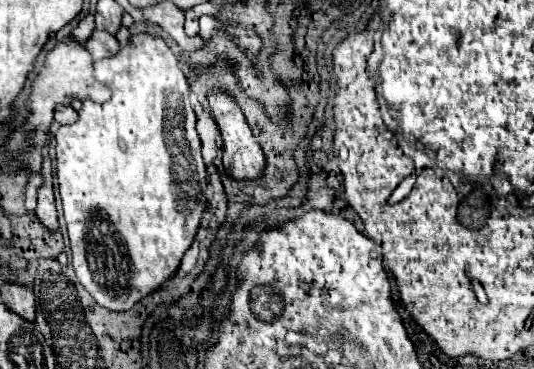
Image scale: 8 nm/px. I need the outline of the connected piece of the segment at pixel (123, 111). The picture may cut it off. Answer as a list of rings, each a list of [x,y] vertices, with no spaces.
[[[148,32],[134,34],[126,46],[120,46],[118,54],[110,58],[96,60],[92,64],[94,68],[94,78],[108,86],[112,90],[112,98],[104,104],[96,104],[90,98],[82,100],[82,108],[78,110],[78,120],[76,124],[60,126],[56,130],[56,176],[58,176],[58,190],[64,206],[64,220],[68,226],[68,236],[70,236],[70,248],[72,248],[72,264],[78,280],[82,286],[92,294],[92,298],[108,308],[108,310],[130,310],[138,300],[148,296],[152,290],[156,290],[160,284],[164,284],[180,266],[180,260],[184,252],[190,248],[190,244],[196,238],[196,230],[200,226],[202,214],[206,210],[206,166],[200,154],[200,138],[196,132],[196,116],[188,100],[188,80],[184,72],[180,70],[180,62],[176,54],[170,50],[170,46],[160,38],[152,36]]]

